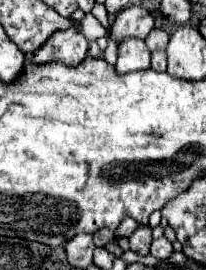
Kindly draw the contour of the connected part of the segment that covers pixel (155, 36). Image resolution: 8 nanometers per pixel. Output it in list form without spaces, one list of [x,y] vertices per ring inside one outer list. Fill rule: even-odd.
[[[153,29],[145,39],[149,51],[165,50],[169,43],[169,33],[163,29]]]

